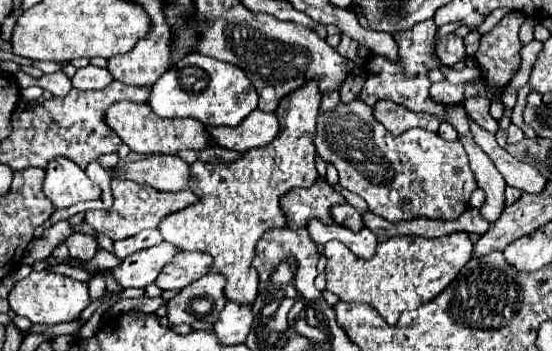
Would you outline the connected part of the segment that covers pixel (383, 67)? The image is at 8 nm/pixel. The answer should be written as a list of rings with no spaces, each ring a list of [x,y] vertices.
[[[427,19],[423,23],[417,23],[415,27],[407,29],[407,31],[397,31],[393,33],[397,45],[399,45],[399,57],[401,57],[401,65],[393,65],[389,63],[385,57],[371,57],[365,63],[365,75],[367,81],[363,85],[363,91],[359,93],[359,99],[365,101],[367,105],[375,105],[379,99],[389,99],[393,103],[399,103],[403,107],[407,107],[409,111],[417,111],[417,113],[431,113],[431,115],[447,115],[447,109],[441,107],[437,101],[431,99],[429,95],[429,87],[431,81],[427,79],[427,69],[435,69],[437,67],[437,59],[433,57],[433,45],[435,45],[435,31],[437,25],[433,23],[433,19]]]

